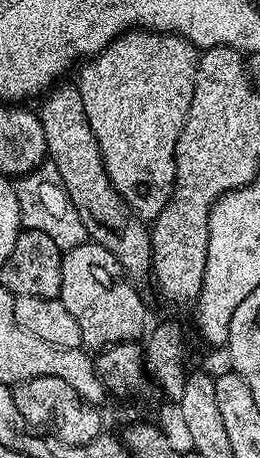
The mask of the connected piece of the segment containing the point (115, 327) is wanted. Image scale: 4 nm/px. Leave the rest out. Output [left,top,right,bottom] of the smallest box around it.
[58,240,147,352]

